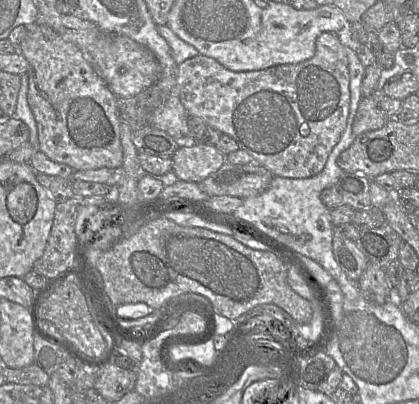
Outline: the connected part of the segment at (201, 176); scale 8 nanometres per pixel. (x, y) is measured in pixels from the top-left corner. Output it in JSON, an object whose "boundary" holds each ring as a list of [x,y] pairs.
{"boundary":[[[212,145],[180,146],[171,157],[172,173],[180,181],[199,183],[216,172],[225,157]]]}

